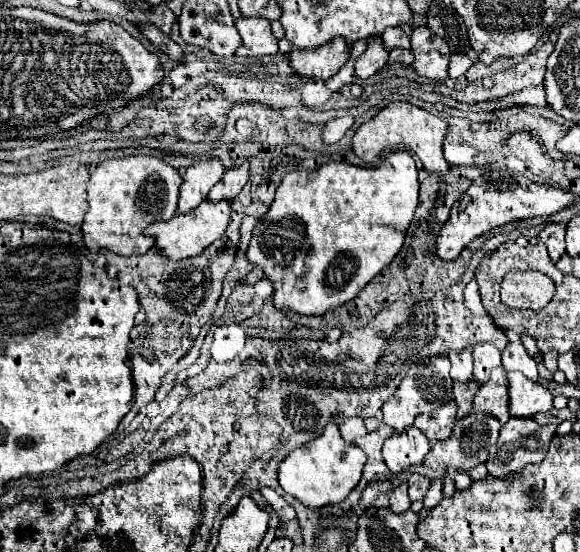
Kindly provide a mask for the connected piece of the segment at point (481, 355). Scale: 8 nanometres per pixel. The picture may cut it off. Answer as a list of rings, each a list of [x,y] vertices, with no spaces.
[[[476,344],[472,350],[474,356],[474,380],[484,384],[490,376],[490,370],[500,366],[500,352],[492,344]]]

